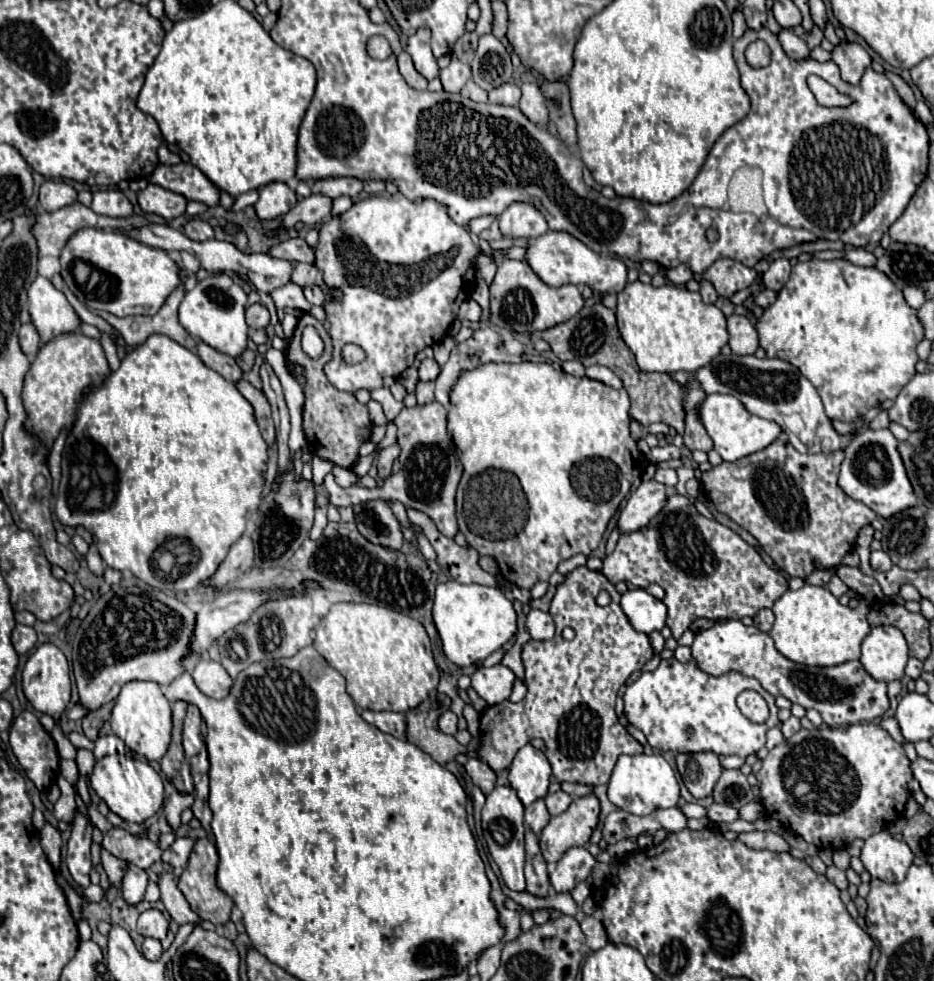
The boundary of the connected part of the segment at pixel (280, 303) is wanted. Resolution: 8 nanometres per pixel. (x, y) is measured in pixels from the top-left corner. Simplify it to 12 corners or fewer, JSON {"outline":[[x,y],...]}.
{"outline":[[295,283],[271,293],[277,311],[297,307],[309,311],[311,303]]}

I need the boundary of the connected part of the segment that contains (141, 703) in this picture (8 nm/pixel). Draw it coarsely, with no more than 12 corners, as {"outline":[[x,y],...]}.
{"outline":[[153,681],[125,683],[111,729],[131,751],[161,761],[171,705]]}

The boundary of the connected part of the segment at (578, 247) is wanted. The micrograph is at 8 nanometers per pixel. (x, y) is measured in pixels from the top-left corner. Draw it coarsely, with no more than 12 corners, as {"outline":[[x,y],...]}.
{"outline":[[569,233],[529,239],[527,259],[547,285],[619,293],[627,267]]}

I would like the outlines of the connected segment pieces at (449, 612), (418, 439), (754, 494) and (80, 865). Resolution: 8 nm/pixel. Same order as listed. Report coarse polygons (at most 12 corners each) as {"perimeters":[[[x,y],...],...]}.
{"perimeters":[[[437,585],[447,659],[469,667],[517,631],[503,591]],[[433,401],[395,419],[399,473],[387,499],[455,537],[457,449]],[[785,435],[703,473],[717,511],[791,577],[839,565],[877,517],[843,451]],[[77,813],[67,849],[73,881],[89,885],[91,825]]]}

